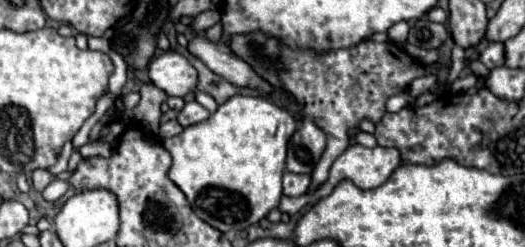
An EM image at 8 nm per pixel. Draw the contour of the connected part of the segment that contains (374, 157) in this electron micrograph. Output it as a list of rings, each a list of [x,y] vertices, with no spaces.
[[[353,144],[349,146],[331,166],[331,172],[329,172],[329,180],[317,188],[313,194],[303,194],[299,198],[287,198],[283,196],[281,198],[281,204],[279,204],[279,210],[285,212],[285,214],[297,214],[305,204],[309,202],[317,202],[319,198],[323,196],[329,196],[333,192],[333,188],[341,182],[341,180],[353,180],[353,184],[357,184],[359,188],[363,190],[369,190],[369,188],[377,188],[381,186],[383,182],[389,180],[389,176],[393,174],[393,170],[401,164],[401,154],[397,152],[397,148],[383,148],[383,146],[377,146],[377,148],[365,148],[361,144]]]

